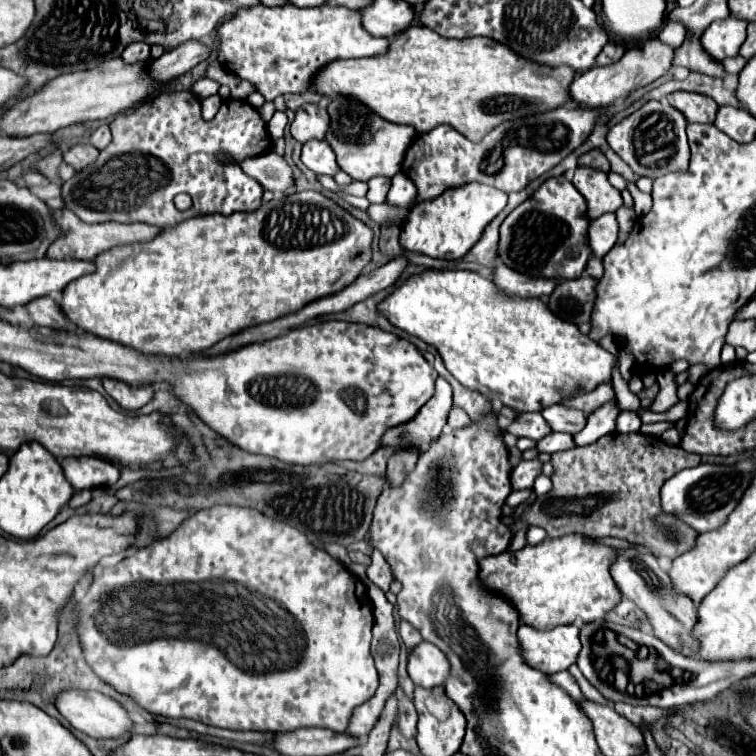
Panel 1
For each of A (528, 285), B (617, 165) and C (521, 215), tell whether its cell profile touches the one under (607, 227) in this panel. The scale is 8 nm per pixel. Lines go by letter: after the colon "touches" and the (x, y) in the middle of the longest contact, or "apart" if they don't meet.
A: apart
B: apart
C: touches (587, 238)

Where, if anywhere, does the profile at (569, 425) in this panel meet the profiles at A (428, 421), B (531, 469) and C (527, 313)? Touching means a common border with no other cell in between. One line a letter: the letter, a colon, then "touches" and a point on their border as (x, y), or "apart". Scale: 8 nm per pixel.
A: apart
B: apart
C: touches (550, 406)

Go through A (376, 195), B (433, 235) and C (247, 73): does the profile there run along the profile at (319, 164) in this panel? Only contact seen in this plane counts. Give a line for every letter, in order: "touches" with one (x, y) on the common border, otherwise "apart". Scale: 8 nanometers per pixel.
A: apart
B: apart
C: apart

